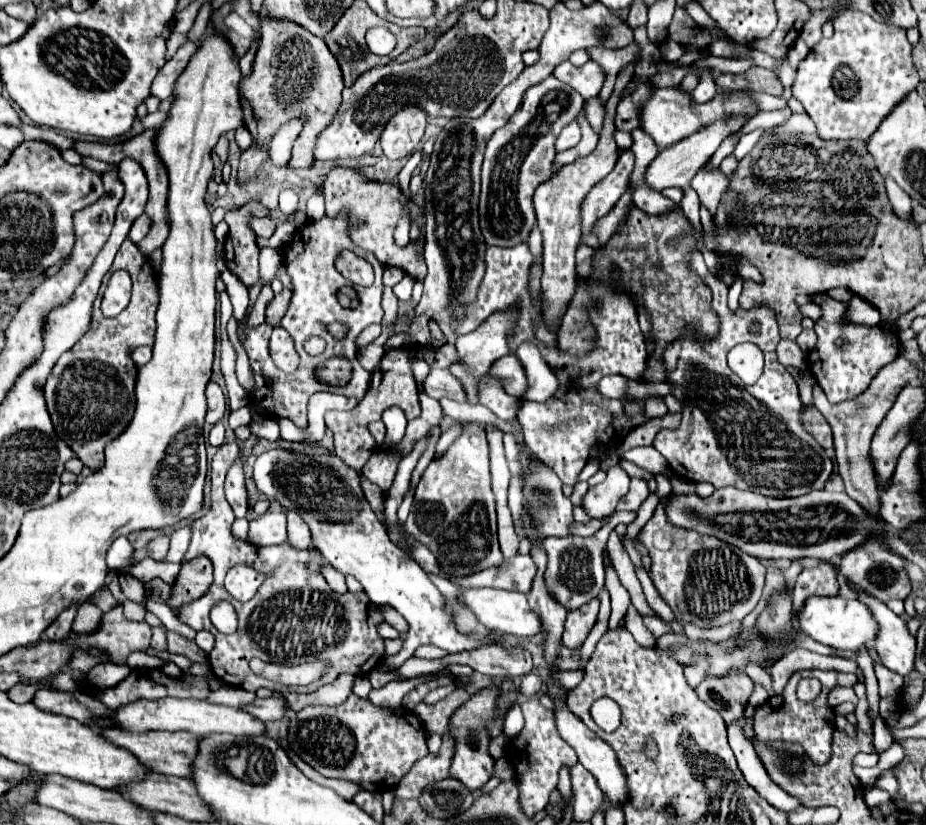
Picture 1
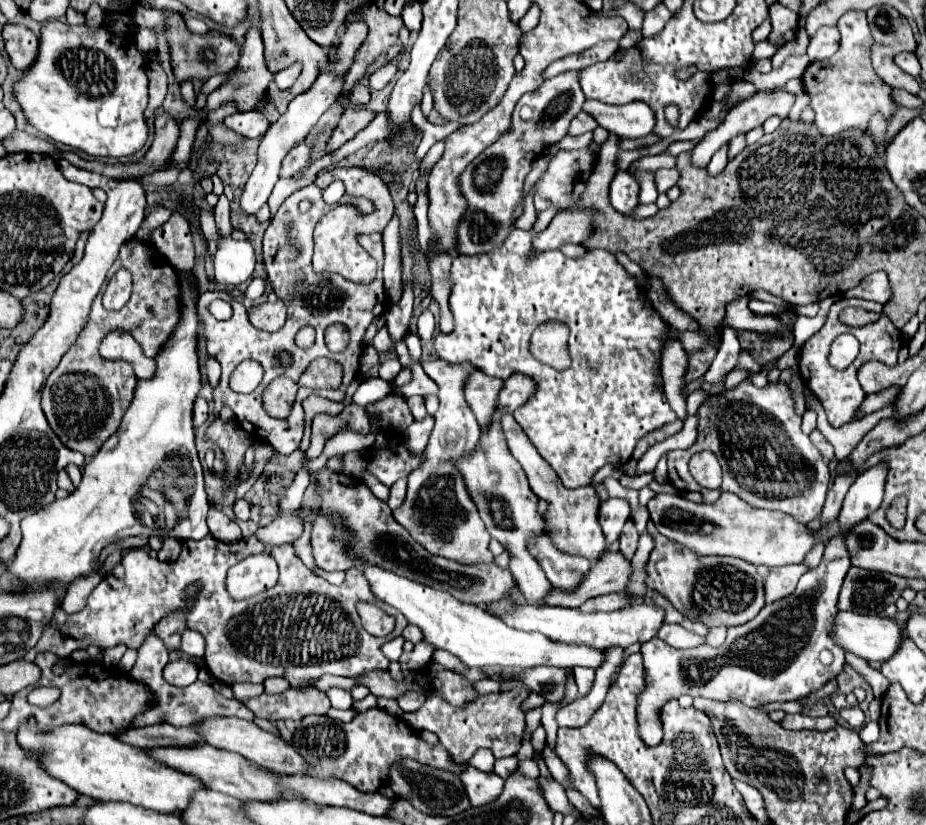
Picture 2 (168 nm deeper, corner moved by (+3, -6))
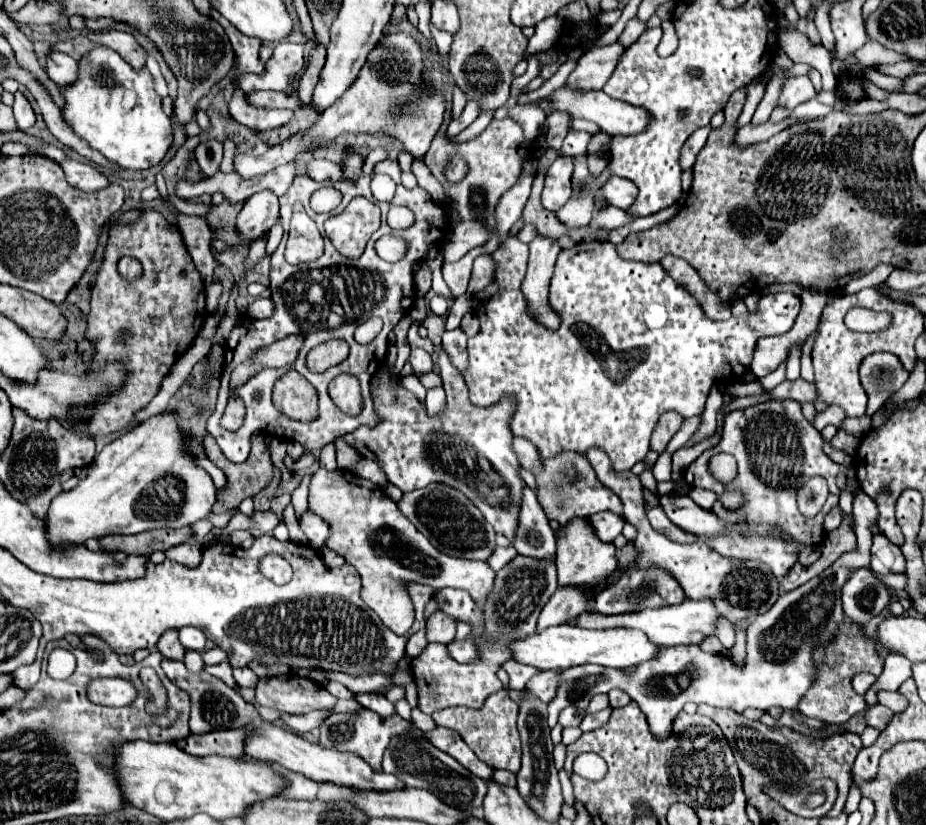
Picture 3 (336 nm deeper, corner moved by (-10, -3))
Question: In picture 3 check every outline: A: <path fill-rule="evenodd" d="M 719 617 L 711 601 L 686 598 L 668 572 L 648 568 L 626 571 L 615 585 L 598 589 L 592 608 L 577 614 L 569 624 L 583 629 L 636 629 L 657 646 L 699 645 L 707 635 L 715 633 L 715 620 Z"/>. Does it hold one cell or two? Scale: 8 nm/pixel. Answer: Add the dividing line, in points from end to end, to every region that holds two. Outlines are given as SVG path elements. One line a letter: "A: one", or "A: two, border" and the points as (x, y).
A: two, border (686, 598), (676, 603), (636, 609), (630, 612), (603, 613), (591, 609)

